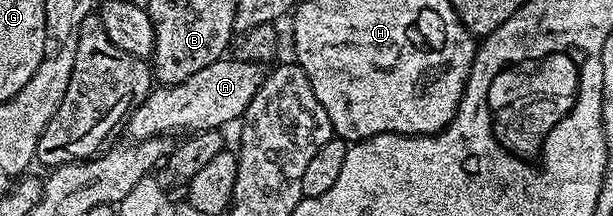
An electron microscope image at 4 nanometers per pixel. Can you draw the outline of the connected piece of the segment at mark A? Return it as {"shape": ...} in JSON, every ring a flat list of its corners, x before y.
{"shape":[[222,57,216,59,211,65,207,65,207,69,199,69,199,73,191,73,191,77,187,77,187,81,176,83,170,87,161,85,149,92,144,101,133,108,127,119,127,127,129,123,129,139,140,141,143,139,152,139,160,136,162,133,173,133,176,127,182,127,185,133,195,131,215,131,218,129,228,128,228,123,236,124,238,120,244,116,247,105,251,105,253,95,261,87,263,78,263,69,261,63,250,63,248,59,240,57]]}

